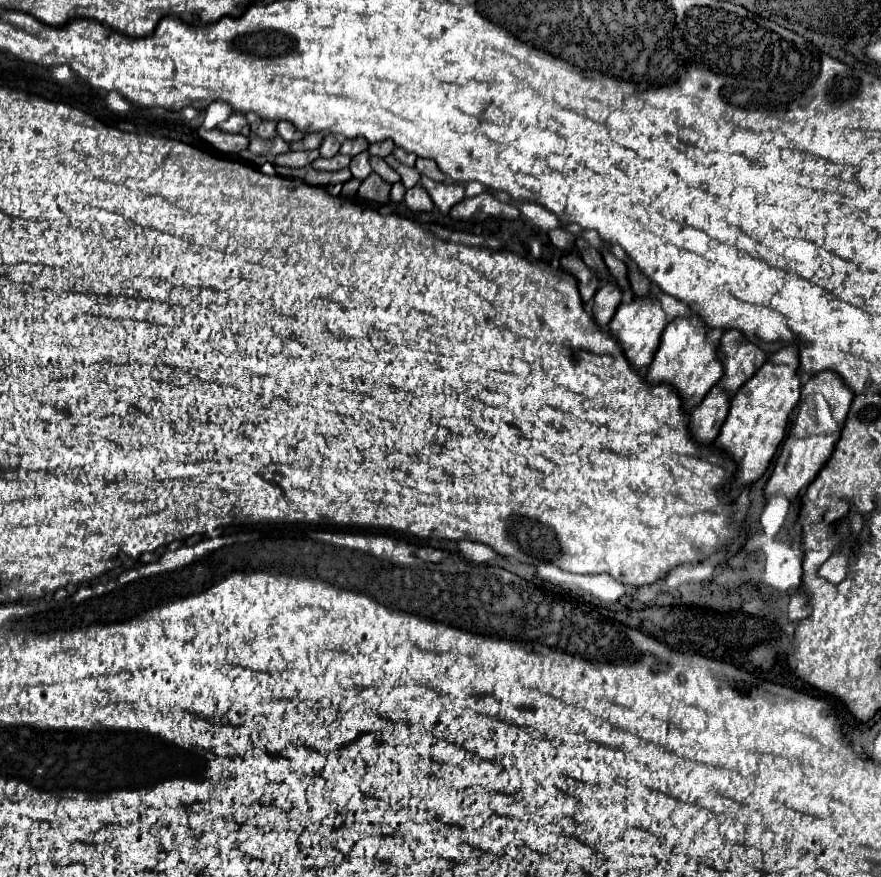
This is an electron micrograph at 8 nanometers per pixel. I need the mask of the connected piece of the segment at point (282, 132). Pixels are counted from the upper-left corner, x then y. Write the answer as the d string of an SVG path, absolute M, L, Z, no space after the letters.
M278 123L278 135L284 139L284 141L298 141L304 137L302 131L296 131L296 127L292 127L292 123Z

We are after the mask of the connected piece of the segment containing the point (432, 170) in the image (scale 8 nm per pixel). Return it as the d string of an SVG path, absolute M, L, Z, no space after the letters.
M418 159L418 161L416 161L416 169L418 169L422 175L428 175L428 177L434 179L434 181L446 181L446 175L438 169L438 165L436 165L432 159Z

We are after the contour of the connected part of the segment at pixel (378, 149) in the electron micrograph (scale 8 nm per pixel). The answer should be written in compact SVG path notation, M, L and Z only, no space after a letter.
M386 139L386 141L382 141L382 143L374 143L374 145L370 145L370 155L378 155L378 157L386 157L386 155L390 155L392 153L392 149L394 149L394 143L392 143L392 139Z

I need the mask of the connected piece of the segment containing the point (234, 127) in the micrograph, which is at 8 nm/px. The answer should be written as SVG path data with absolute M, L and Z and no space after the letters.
M232 113L232 115L228 117L228 121L224 121L224 123L218 125L218 129L228 131L228 133L242 133L242 135L248 135L248 133L250 133L246 115L240 115L240 113Z

